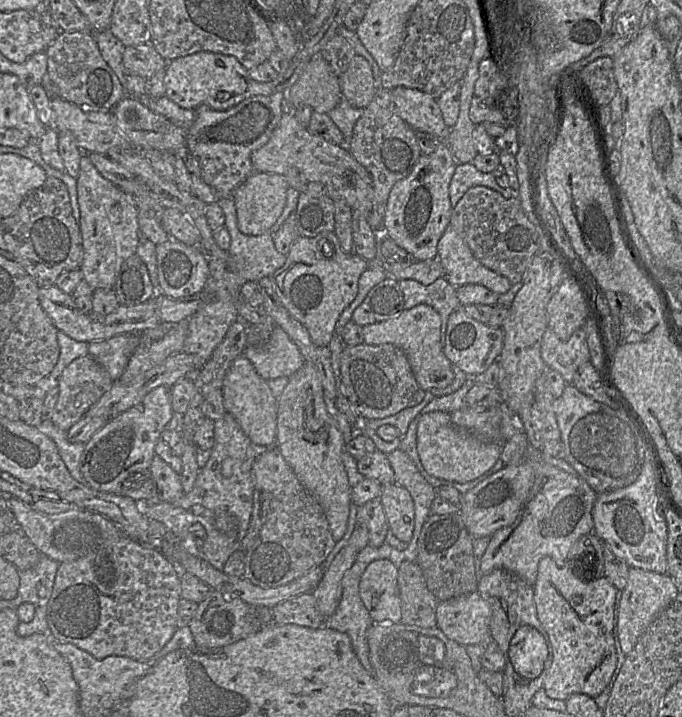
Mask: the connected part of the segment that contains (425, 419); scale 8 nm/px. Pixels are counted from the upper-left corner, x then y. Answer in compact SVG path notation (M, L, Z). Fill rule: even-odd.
M450 413L422 414L417 425L417 452L428 474L457 483L472 481L490 470L501 457L502 443L483 442L451 422Z

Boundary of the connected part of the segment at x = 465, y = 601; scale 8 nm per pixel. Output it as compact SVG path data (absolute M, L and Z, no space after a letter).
M478 591L439 601L436 608L436 626L463 646L477 644L490 622L490 607Z

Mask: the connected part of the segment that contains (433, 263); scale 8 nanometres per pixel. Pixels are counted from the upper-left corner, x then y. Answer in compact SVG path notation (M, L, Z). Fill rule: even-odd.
M437 256L428 260L415 261L415 263L408 265L383 263L383 269L392 278L397 280L413 279L423 285L433 283L436 279L443 277L444 273Z

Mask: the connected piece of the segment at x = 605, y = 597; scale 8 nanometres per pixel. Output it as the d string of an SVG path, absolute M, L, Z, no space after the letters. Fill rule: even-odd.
M551 557L541 558L533 586L537 617L549 636L553 654L552 664L545 675L542 688L550 698L563 701L575 693L596 698L609 686L612 686L618 659L614 624L621 591L605 576L595 577L593 573L587 577L580 577L572 569L573 561L574 558L570 558L565 565L559 566Z

